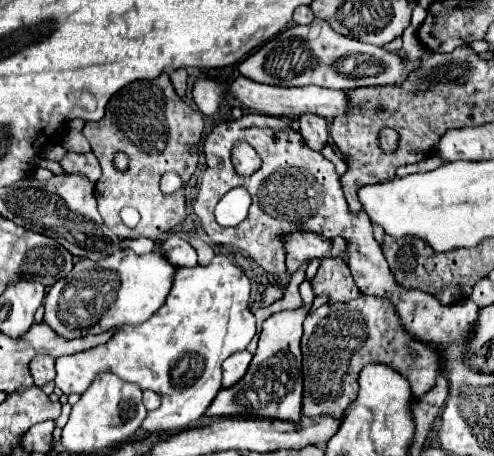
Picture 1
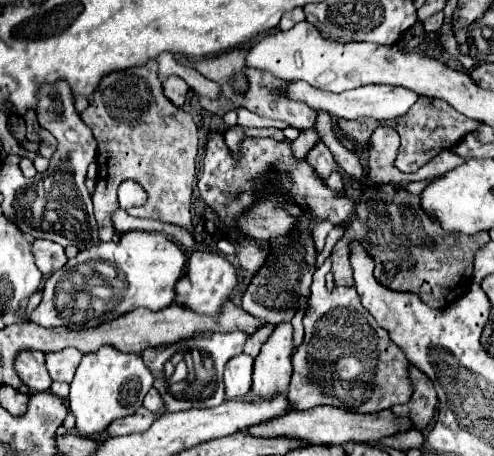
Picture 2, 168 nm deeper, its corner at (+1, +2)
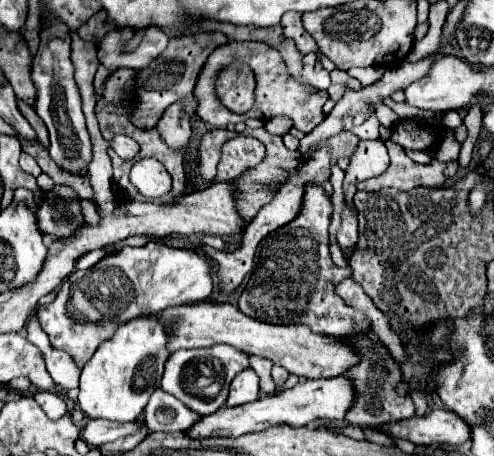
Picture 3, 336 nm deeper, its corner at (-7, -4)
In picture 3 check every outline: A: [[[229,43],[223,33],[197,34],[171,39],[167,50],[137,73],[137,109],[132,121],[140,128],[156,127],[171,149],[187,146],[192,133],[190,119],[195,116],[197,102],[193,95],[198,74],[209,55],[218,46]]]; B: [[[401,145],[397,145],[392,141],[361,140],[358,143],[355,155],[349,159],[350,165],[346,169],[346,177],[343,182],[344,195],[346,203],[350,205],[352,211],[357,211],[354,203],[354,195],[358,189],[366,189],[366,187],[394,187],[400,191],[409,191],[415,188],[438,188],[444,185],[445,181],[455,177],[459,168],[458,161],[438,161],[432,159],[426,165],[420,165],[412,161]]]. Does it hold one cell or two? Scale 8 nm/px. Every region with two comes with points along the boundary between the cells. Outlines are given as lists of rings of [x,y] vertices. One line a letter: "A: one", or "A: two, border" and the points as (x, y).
A: two, border (191, 117), (185, 112), (182, 103), (176, 101), (172, 102), (163, 111), (155, 126)
B: two, border (384, 143), (389, 156), (388, 165), (378, 175), (362, 180), (356, 186), (357, 189)

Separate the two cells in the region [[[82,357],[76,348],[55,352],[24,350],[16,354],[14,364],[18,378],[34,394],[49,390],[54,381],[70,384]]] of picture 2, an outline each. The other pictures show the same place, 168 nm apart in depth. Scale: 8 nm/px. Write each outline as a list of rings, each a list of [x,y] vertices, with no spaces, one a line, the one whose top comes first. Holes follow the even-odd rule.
[[[67,348],[63,351],[44,352],[44,356],[46,370],[52,381],[64,381],[70,384],[83,354],[76,348]]]
[[[24,350],[16,354],[15,370],[21,382],[28,387],[30,394],[50,389],[52,379],[46,370],[44,352]]]

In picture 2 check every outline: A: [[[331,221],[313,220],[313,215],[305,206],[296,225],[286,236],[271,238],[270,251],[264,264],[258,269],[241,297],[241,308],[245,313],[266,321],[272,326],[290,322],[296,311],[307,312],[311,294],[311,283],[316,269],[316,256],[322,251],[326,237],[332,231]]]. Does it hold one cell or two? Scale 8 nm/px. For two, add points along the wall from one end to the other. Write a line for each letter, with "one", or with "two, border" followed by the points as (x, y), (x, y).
A: two, border (313, 220), (311, 224), (311, 238), (318, 252)

